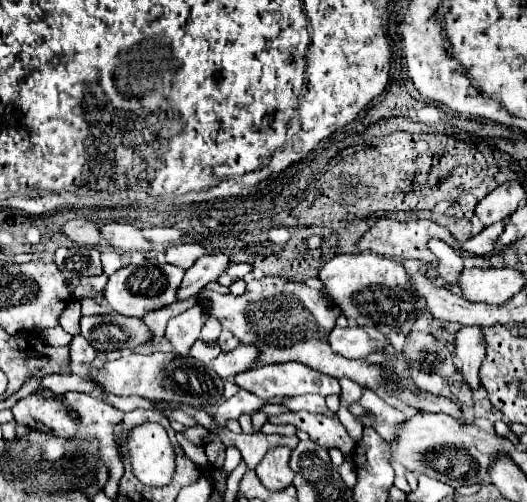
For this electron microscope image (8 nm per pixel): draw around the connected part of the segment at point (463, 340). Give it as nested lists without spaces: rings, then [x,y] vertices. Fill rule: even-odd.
[[[461,327],[455,333],[455,355],[461,361],[461,375],[469,387],[479,385],[479,367],[485,359],[481,327]]]

